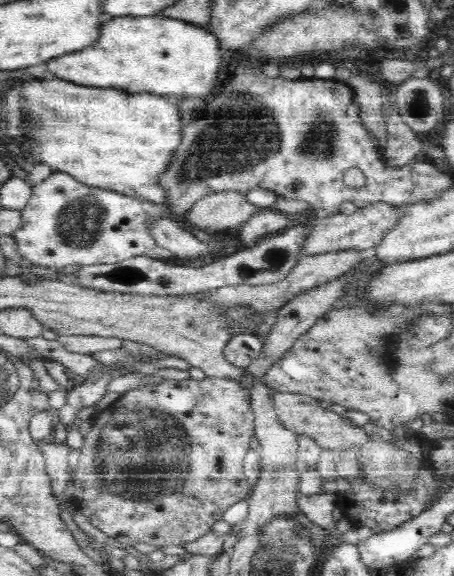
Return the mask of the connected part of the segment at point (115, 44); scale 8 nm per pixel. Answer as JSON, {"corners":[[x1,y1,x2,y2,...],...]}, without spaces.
{"corners":[[146,16,102,17,97,37,80,52,48,60,52,76,81,87,104,88,124,93,166,95,177,99,210,94,220,66,217,40,203,27,182,20]]}

